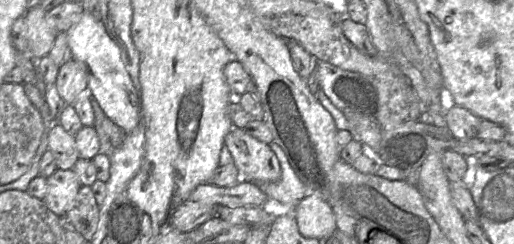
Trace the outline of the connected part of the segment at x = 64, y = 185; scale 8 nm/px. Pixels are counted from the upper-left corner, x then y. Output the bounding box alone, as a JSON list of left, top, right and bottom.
[42,169,81,217]

